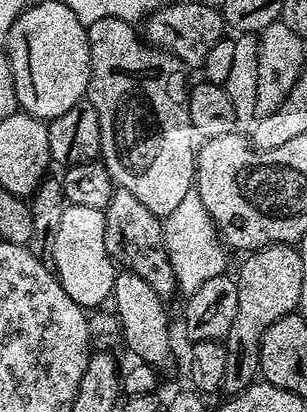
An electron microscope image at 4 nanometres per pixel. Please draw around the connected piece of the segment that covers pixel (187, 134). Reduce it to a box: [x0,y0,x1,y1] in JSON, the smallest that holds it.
[86,18,198,216]

